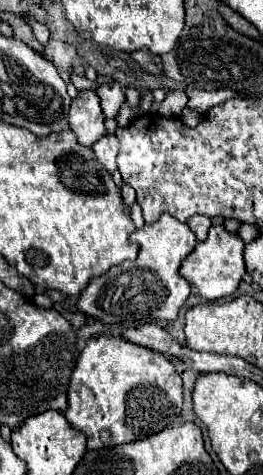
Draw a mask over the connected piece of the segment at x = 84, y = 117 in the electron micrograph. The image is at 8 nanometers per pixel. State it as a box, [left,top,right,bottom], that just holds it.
[69,90,105,146]

